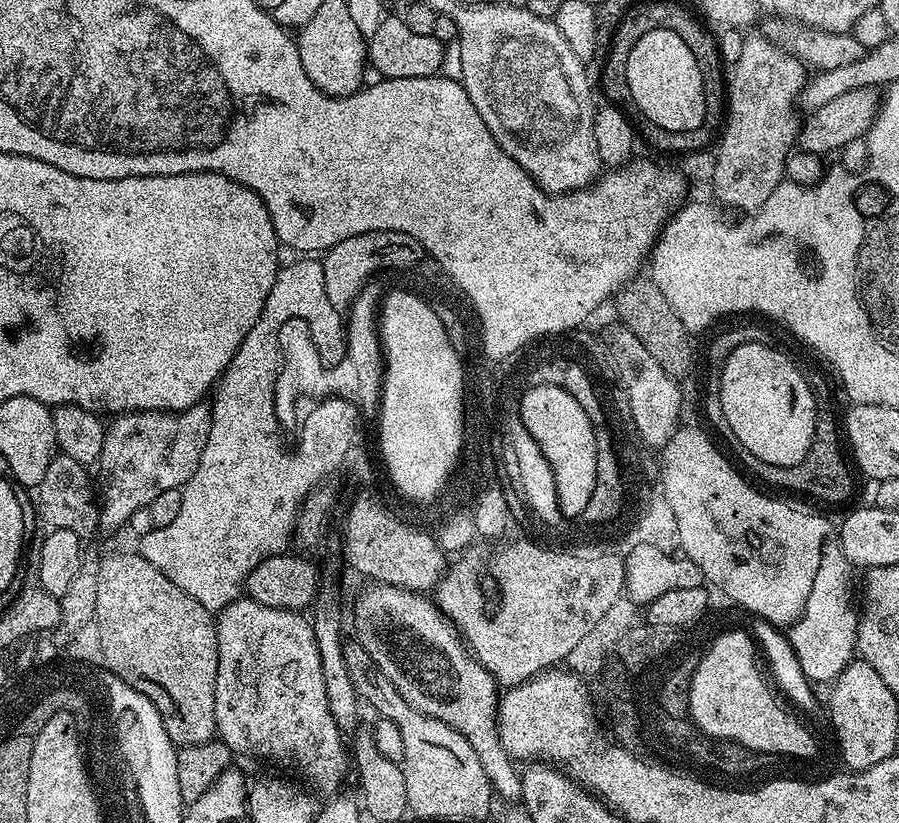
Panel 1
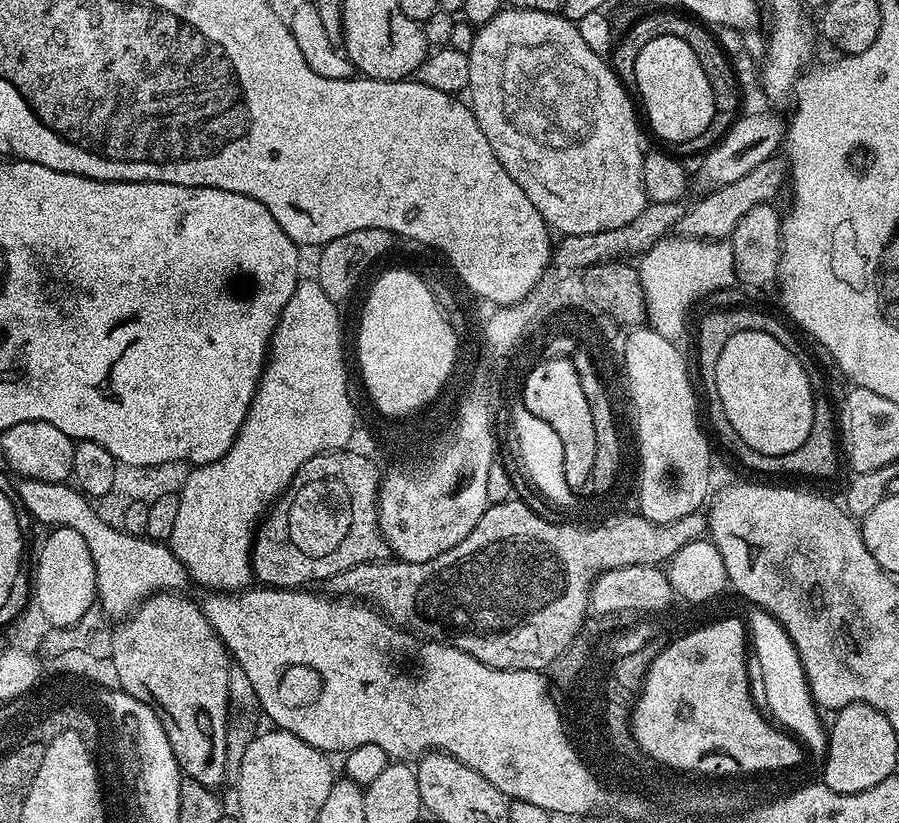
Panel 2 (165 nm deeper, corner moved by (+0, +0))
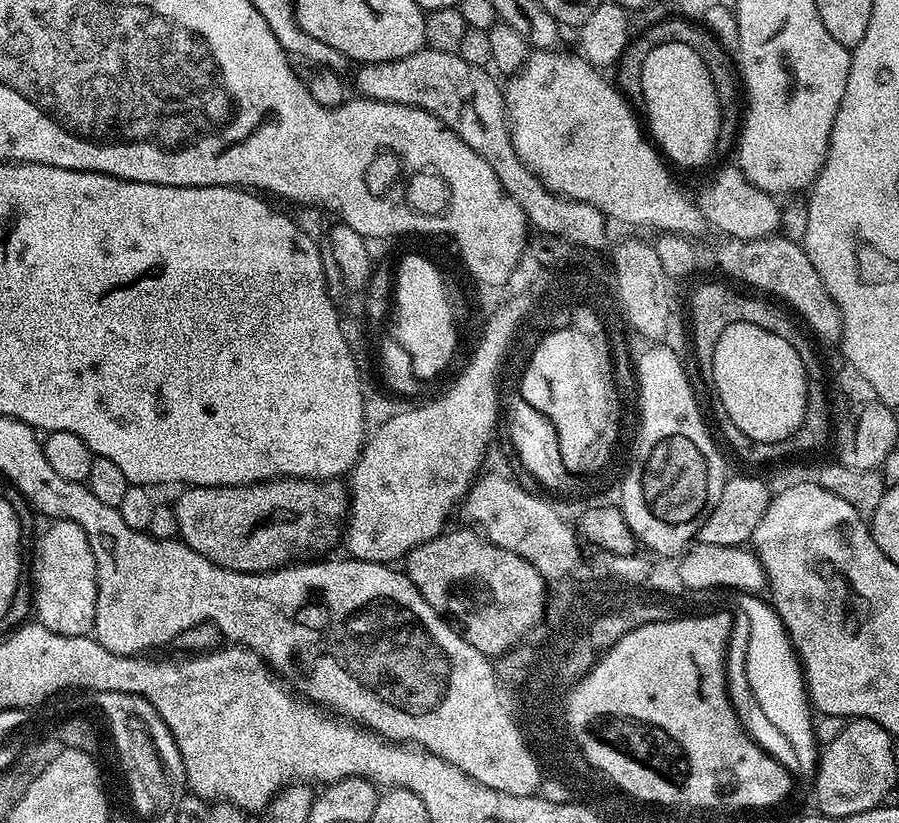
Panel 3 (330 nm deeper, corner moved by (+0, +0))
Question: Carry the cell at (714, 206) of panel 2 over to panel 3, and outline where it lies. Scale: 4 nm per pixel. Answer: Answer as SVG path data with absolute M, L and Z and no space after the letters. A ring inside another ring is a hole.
M423 48L394 62L361 65L356 71L354 82L361 97L424 109L454 130L489 163L500 185L521 206L529 224L536 222L550 232L558 232L599 250L610 239L610 226L602 212L589 203L568 200L549 191L518 158L506 121L503 89L487 69L471 66L459 53Z

